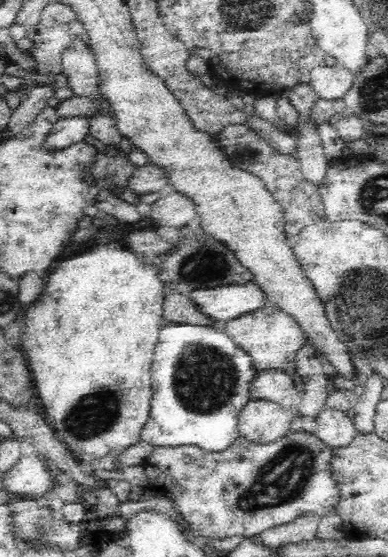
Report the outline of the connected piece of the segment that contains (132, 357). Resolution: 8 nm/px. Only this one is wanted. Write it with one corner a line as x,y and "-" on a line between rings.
102,242
86,253
58,262
45,279
45,288
40,295
40,300
36,300
28,310
24,310
24,318
20,320
26,328
22,348
26,352
24,356
28,358
27,366
35,397
40,403
44,417
55,428
56,436
65,444
70,455
76,458
81,467
84,467
89,473
95,470
118,471
122,469
122,458
126,450
142,440
142,430
146,428
148,418
150,418
153,392
150,388
150,370
148,368
150,368
150,360
153,358
152,352
154,352
158,336
160,336
158,332
162,326
167,326
162,312
163,293
160,288
163,287
163,282
156,278
155,270
148,272
148,267
142,266
138,262
137,254
134,254
127,247
108,242

